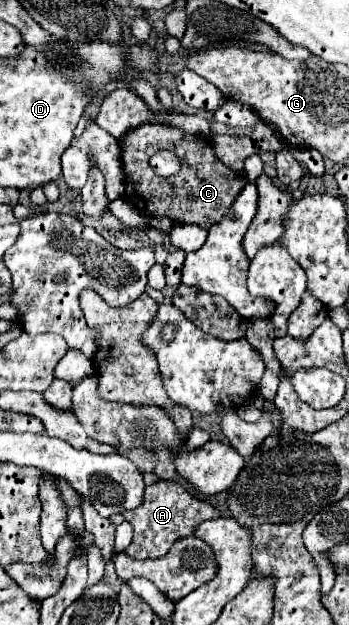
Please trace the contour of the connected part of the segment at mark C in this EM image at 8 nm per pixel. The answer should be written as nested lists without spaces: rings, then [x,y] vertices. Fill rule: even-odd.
[[[141,125],[125,133],[125,137],[121,137],[121,151],[123,169],[127,175],[127,197],[133,205],[143,213],[151,209],[151,215],[165,215],[179,223],[197,223],[199,227],[209,229],[229,211],[245,185],[241,175],[217,159],[211,139],[189,135],[167,125]],[[161,149],[173,151],[181,161],[181,169],[173,179],[161,179],[149,165],[149,157]]]

